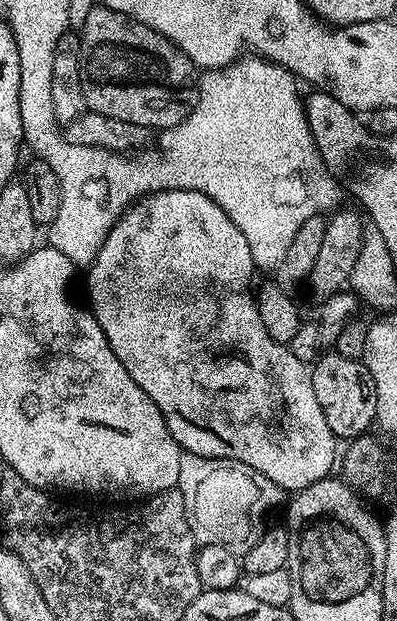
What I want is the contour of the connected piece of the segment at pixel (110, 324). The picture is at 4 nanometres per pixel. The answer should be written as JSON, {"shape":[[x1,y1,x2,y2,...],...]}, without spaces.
{"shape":[[160,191,158,195,146,196,142,201,136,202,134,205,128,207,120,219,113,225,113,229,105,237,105,241,101,245,97,257,86,268,85,274,87,274,87,295,91,298,91,303,89,302,90,310,95,316,95,320,101,325,101,329,113,349,113,353,117,353,117,361,121,361,121,365,125,365,125,370,129,372,129,377,133,377,133,381,137,381,137,385,141,385,141,389,145,389,145,393,149,393,153,405,157,405,157,409,161,409,169,433,179,442,179,446,183,451,188,451,201,457,209,457,210,459,236,459,237,461,241,461,245,465,257,469,257,473,265,473,265,477,269,477,271,481,276,483,278,487,283,488,284,492,287,493,298,493,301,489,305,489,317,481,328,478,334,472,331,471,334,467,336,470,337,447,335,451,335,446,337,446,337,440,333,429,329,429,329,421,325,421,325,413,321,413,321,404,317,402,317,393,313,393,313,381,311,380,308,364,299,361,291,352,288,344,278,343,277,341,273,341,273,337,269,337,269,333,261,321,259,304,256,296,253,294,253,287,252,291,250,287,251,278,257,275,257,268,251,256,249,241,245,241,245,233,241,233,241,229,237,229,237,225,233,225,233,221,229,221,229,217,225,213,225,209,221,209,221,205,217,205,212,199,205,197,199,191]]}

